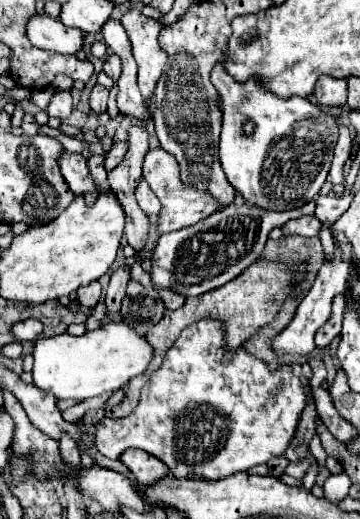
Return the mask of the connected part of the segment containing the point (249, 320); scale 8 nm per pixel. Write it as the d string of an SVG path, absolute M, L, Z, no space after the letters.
M259 259L249 269L245 269L239 277L235 277L229 285L223 285L221 289L213 289L209 293L203 293L201 297L187 297L187 301L181 309L165 311L165 317L145 335L147 343L153 347L153 361L149 363L149 367L143 375L149 377L161 365L167 349L175 343L179 333L203 317L213 317L223 323L227 349L241 347L245 337L251 337L259 327L271 323L275 319L275 315L281 309L281 301L287 297L293 283L295 283L295 279L293 279L289 265L277 265L273 261Z

